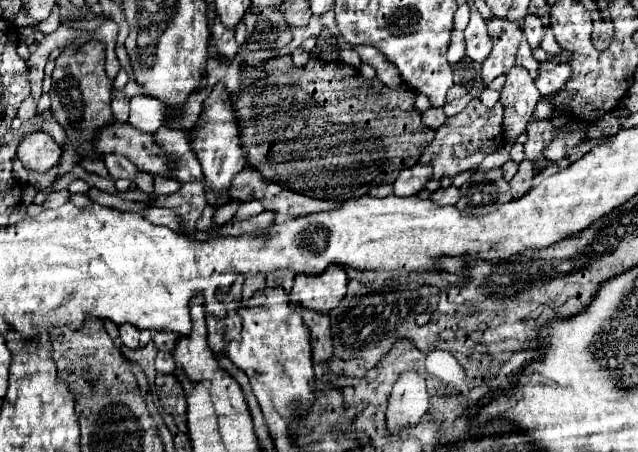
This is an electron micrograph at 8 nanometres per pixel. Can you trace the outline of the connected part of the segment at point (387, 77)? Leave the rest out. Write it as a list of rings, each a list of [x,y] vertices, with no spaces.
[[[354,46],[354,50],[360,54],[362,62],[370,64],[378,78],[386,84],[386,86],[392,86],[392,88],[398,88],[404,84],[404,80],[400,78],[400,72],[396,70],[396,66],[392,66],[392,62],[388,62],[384,58],[384,54],[380,54],[380,50],[374,50],[372,46]]]

